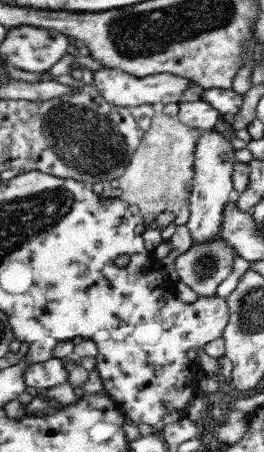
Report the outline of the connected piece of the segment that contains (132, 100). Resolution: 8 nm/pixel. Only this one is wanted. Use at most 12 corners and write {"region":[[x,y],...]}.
{"region":[[103,68],[93,84],[125,107],[179,103],[191,79],[168,72],[137,77]]}

